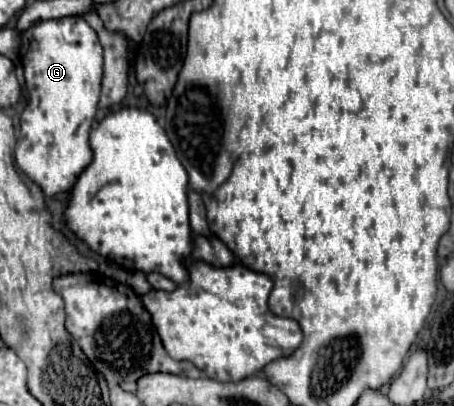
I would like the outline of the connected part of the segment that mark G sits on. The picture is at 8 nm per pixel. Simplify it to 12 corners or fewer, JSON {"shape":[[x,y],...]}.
{"shape":[[80,16],[22,32],[16,164],[66,200],[92,162],[102,46]]}

